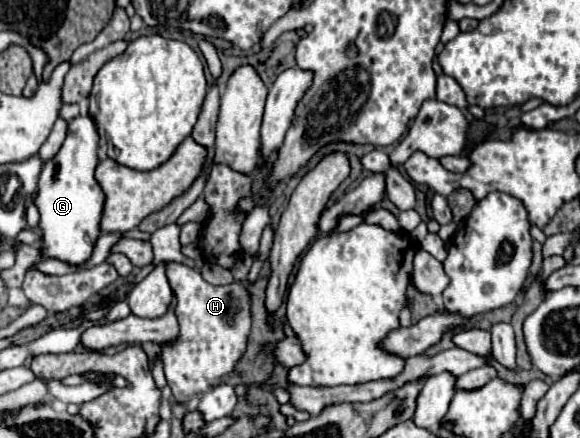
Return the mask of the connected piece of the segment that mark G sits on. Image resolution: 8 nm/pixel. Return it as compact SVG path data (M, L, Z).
M80 116L68 122L68 136L60 152L44 164L38 180L36 206L40 210L40 232L44 254L48 258L62 260L66 264L78 266L92 256L94 244L100 234L100 216L104 208L104 192L94 178L94 168L98 164L96 156L98 132L90 116Z

